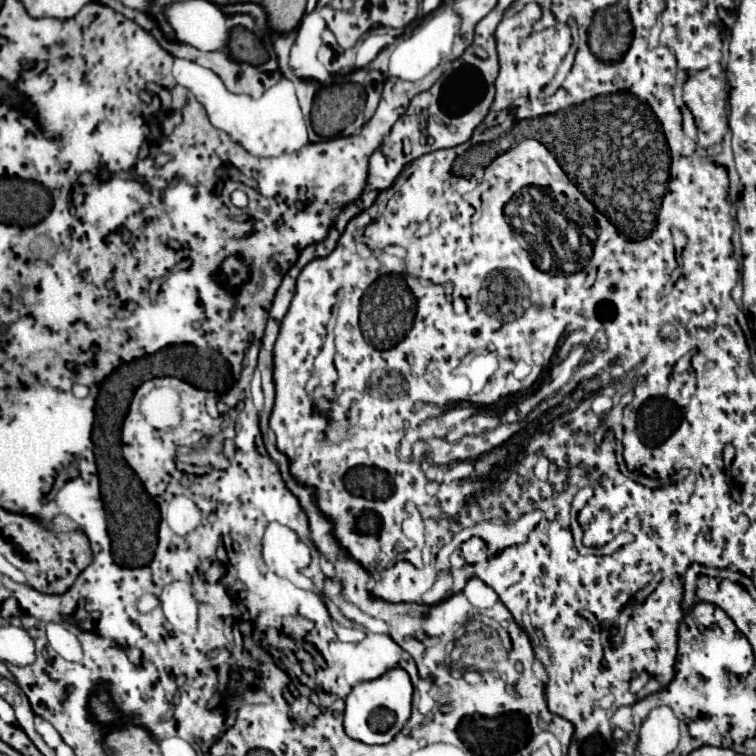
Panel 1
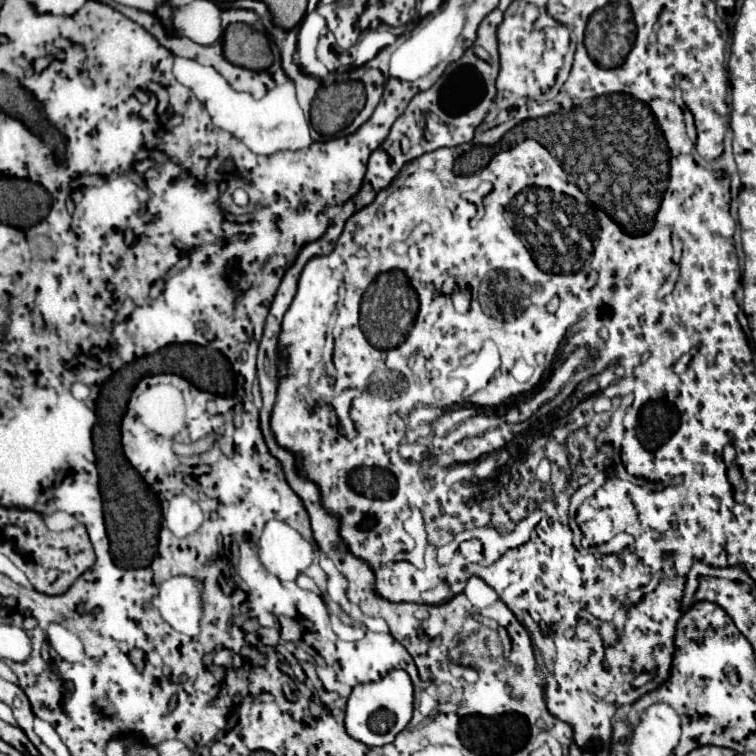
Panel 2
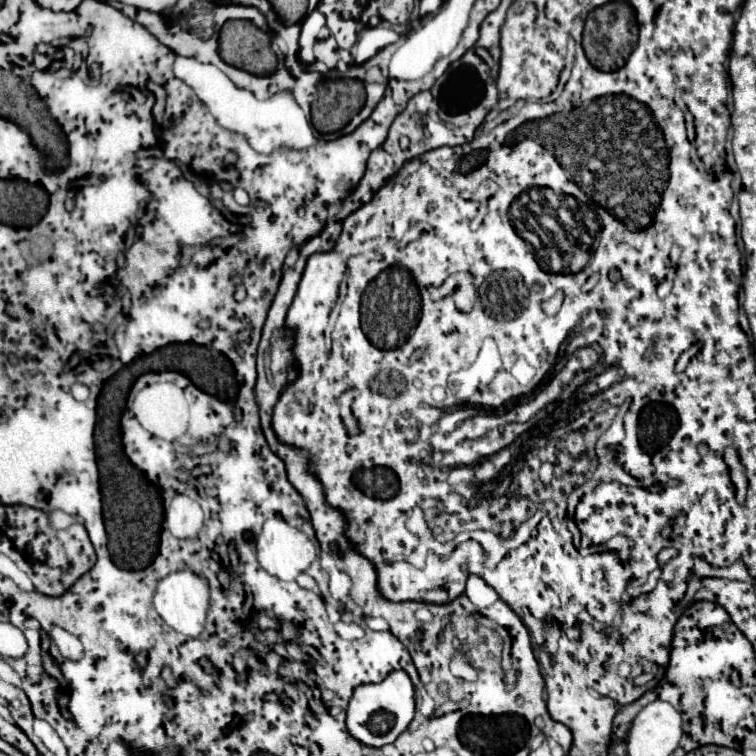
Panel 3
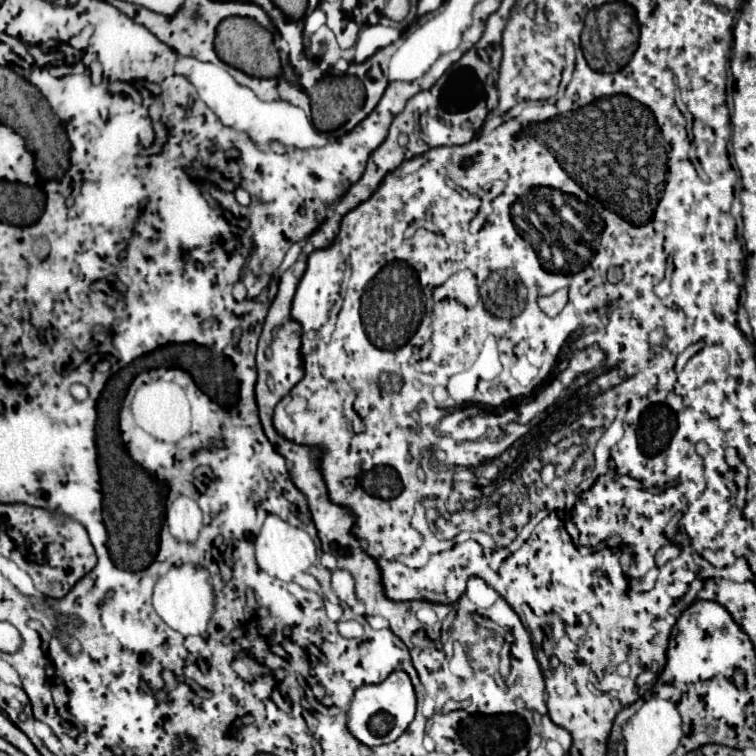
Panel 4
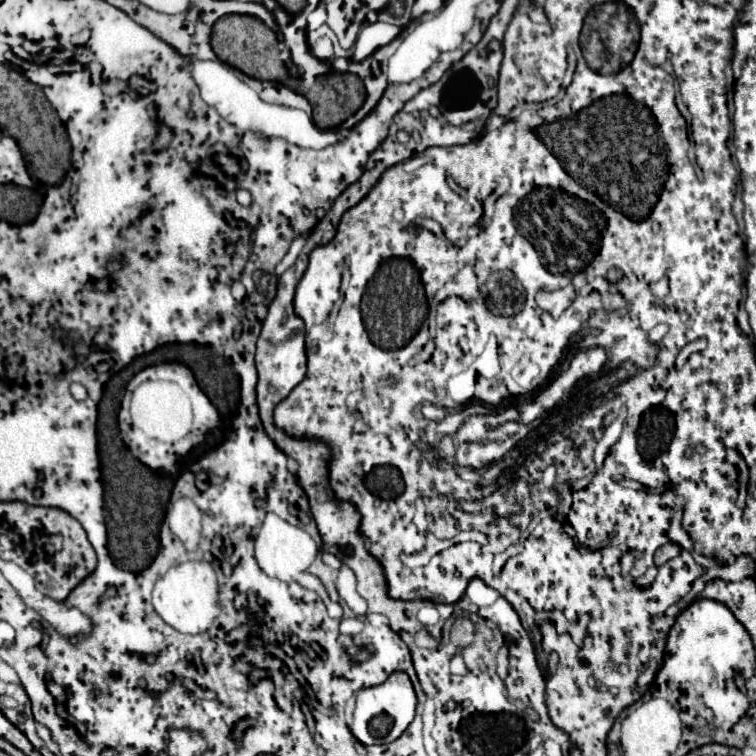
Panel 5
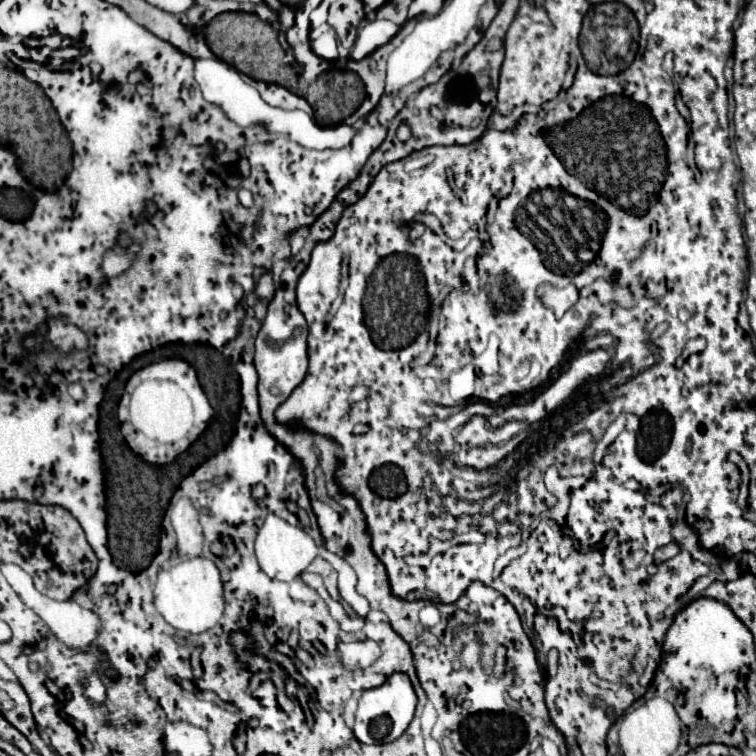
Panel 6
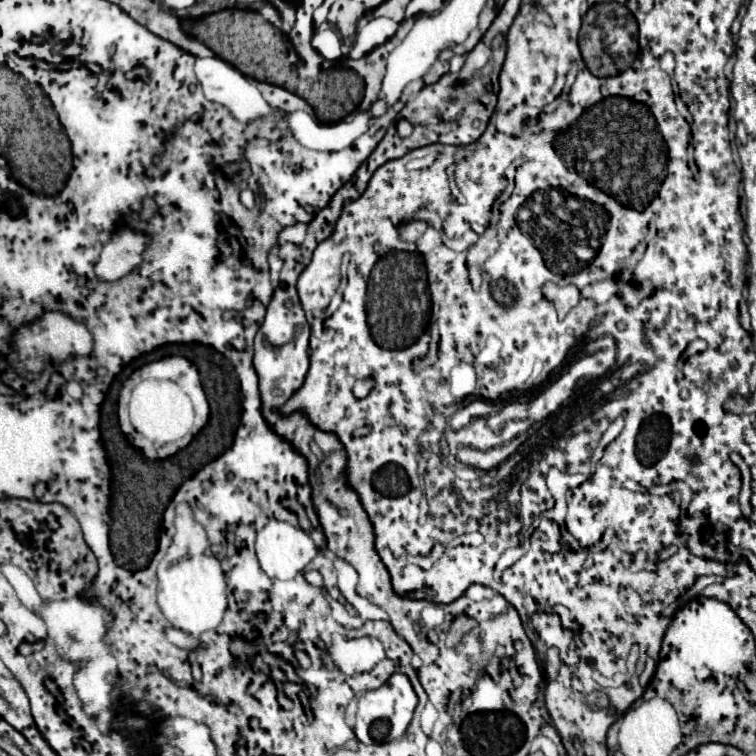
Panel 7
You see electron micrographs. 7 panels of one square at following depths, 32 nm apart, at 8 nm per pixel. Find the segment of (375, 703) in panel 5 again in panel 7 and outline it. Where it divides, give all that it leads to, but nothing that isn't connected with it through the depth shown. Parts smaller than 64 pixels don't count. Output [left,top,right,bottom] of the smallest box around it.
[354,674,418,744]

